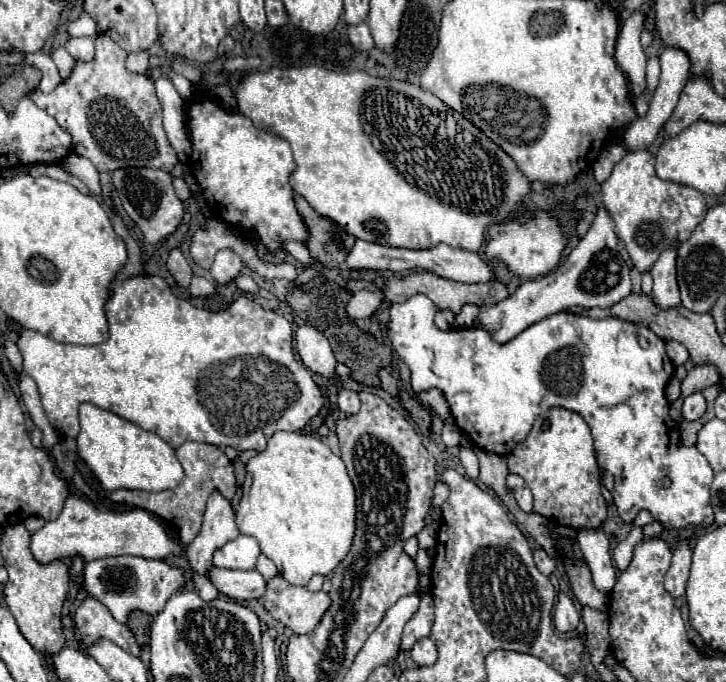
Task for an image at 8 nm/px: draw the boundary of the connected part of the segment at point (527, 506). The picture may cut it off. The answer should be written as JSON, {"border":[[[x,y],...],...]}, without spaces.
{"border":[[[509,474],[507,476],[507,486],[511,488],[519,508],[523,512],[531,512],[533,510],[533,496],[531,496],[531,490],[527,486],[527,482],[521,478],[521,476],[515,476],[515,474]]]}

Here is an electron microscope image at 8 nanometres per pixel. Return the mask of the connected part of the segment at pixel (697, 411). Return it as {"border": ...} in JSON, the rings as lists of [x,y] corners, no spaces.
{"border":[[[695,392],[685,398],[683,402],[683,418],[685,420],[699,420],[707,408],[707,402],[701,392]]]}

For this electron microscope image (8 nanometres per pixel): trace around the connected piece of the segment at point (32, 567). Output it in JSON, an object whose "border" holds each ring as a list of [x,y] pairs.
{"border":[[[23,524],[9,526],[1,538],[1,554],[5,558],[5,568],[9,580],[3,588],[5,604],[17,620],[17,626],[25,640],[39,652],[43,658],[59,652],[65,646],[63,626],[61,626],[61,608],[69,590],[67,566],[61,560],[51,564],[39,564],[29,550],[29,530]]]}

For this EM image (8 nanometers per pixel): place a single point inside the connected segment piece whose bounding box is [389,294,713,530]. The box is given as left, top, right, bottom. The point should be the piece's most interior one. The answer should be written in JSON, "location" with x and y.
{"location":[495,391]}

